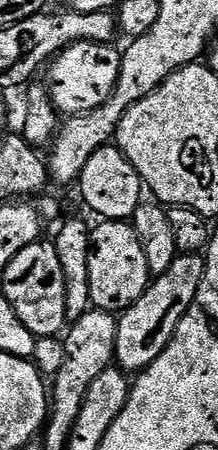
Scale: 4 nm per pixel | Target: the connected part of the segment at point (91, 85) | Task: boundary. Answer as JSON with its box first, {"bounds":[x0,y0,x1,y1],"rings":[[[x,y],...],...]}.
{"bounds":[47,42,121,117],"rings":[[[79,42],[69,48],[62,48],[57,53],[47,68],[47,87],[58,113],[66,117],[78,116],[81,112],[90,112],[103,106],[103,102],[113,96],[121,69],[121,52],[115,49],[113,44]]]}

